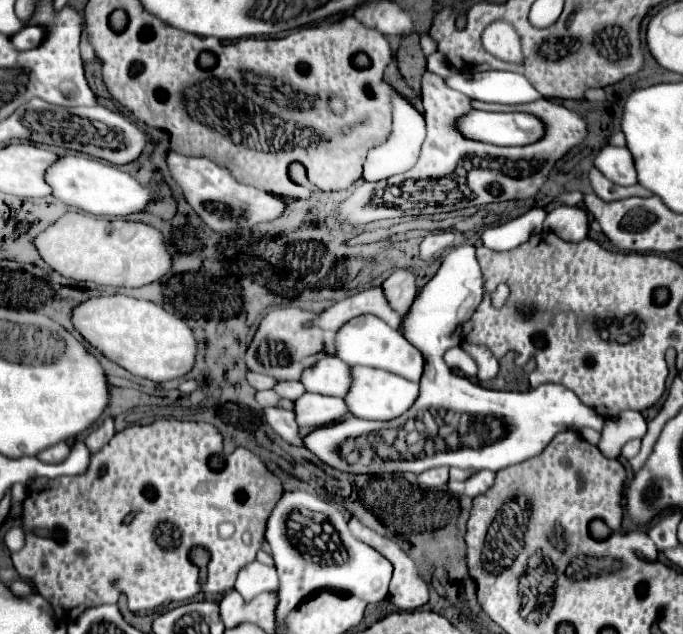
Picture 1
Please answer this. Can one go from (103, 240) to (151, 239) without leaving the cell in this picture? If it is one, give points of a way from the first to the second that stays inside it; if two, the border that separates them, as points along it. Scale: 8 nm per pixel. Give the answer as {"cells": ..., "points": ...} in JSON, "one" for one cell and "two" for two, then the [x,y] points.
{"cells":"one","points":[[103,243]]}

